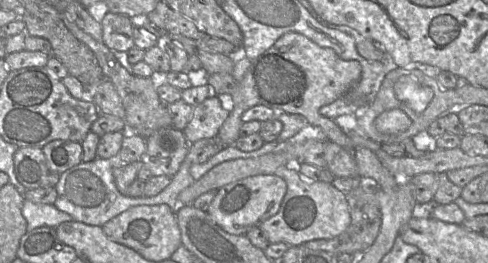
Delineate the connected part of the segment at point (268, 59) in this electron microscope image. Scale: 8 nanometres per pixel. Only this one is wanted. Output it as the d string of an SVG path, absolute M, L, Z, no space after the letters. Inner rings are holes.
M289 32L282 35L268 50L251 60L251 64L243 79L237 83L232 93L233 109L221 126L218 137L226 146L233 146L241 136L240 128L243 123L242 114L251 107L265 106L274 111L283 111L303 116L310 125L319 127L326 134L327 140L338 144L347 151L354 151L354 158L358 168L358 176L366 182L376 182L381 188L395 188L402 178L392 174L378 159L375 152L355 147L351 138L330 118L322 116L319 112L322 106L328 105L347 93L360 79L362 67L356 60L342 60L334 50L320 47L302 34Z

